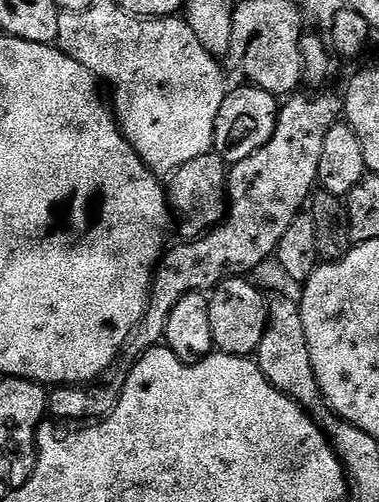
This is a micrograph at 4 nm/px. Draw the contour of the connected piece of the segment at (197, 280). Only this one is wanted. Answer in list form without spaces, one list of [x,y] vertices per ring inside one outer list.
[[[323,93],[293,94],[283,100],[282,106],[276,113],[276,132],[246,161],[231,164],[226,175],[226,218],[224,222],[212,228],[207,235],[199,239],[180,241],[177,247],[169,246],[160,256],[156,264],[156,272],[152,275],[152,288],[148,294],[148,304],[144,316],[126,341],[119,359],[113,363],[111,369],[94,383],[87,385],[56,385],[47,392],[46,411],[53,420],[64,425],[91,425],[99,420],[107,419],[118,405],[122,397],[122,389],[128,380],[133,365],[150,350],[164,343],[166,321],[170,321],[170,313],[174,313],[174,305],[182,301],[195,291],[210,293],[222,281],[237,277],[248,277],[263,265],[267,259],[271,260],[278,249],[278,241],[282,241],[286,229],[290,229],[290,221],[294,221],[305,210],[310,196],[318,183],[318,161],[322,161],[322,141],[326,141],[326,133],[338,122],[338,103],[327,99]]]

